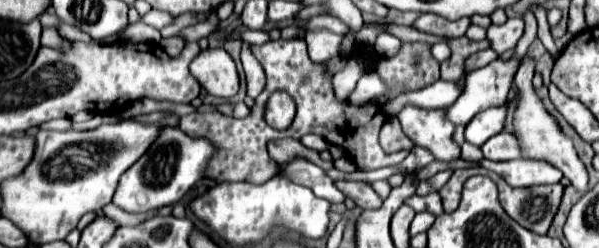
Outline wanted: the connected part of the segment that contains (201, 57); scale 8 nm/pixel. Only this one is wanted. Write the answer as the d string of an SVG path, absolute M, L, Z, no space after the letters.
M207 47L189 65L199 85L215 97L233 97L239 91L239 75L231 55L223 47Z

